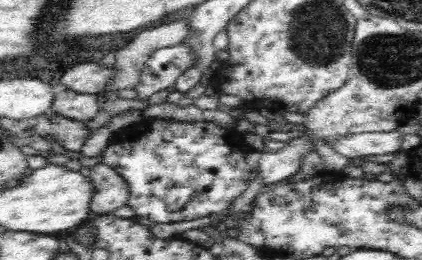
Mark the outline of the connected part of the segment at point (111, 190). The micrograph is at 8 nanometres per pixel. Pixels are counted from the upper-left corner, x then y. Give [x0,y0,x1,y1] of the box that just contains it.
[90,161,129,216]

